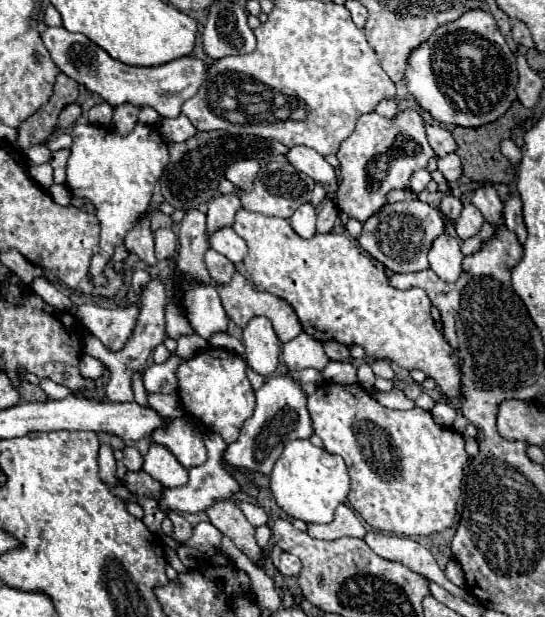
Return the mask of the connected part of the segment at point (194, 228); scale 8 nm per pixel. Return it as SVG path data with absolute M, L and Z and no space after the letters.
M200 210L186 212L184 220L180 222L178 242L180 250L176 256L176 268L184 278L200 278L200 282L212 282L208 278L208 268L204 266L204 254L210 248L206 230L206 214Z

